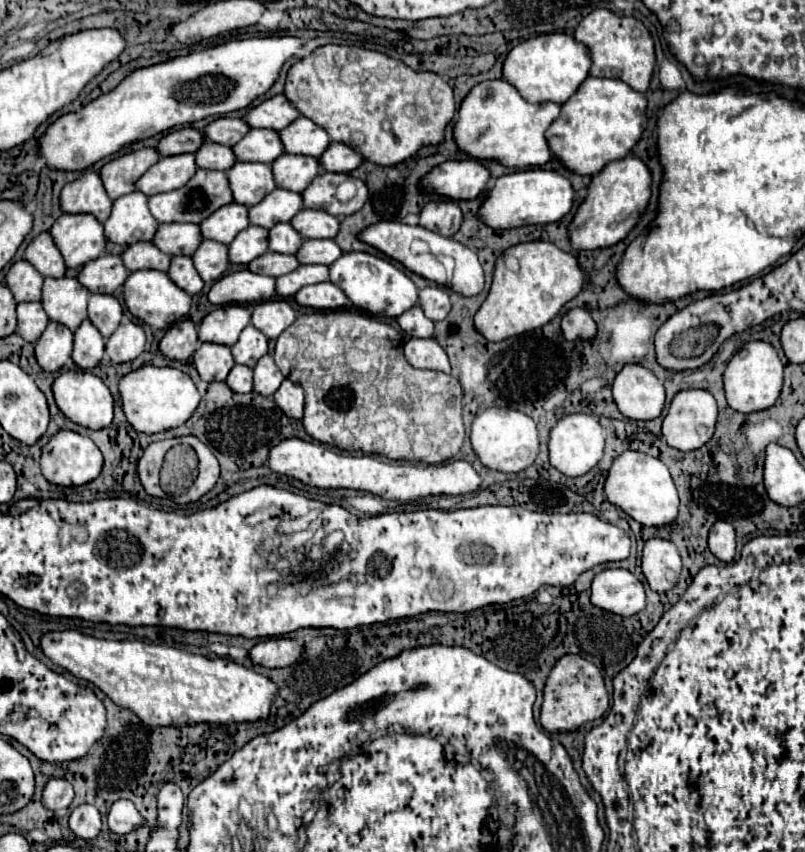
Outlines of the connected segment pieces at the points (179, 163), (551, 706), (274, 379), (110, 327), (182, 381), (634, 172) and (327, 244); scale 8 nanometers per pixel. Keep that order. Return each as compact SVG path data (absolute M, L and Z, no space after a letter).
M171 155L161 157L153 169L149 169L141 181L137 181L137 191L145 195L157 195L165 191L181 189L197 171L195 155Z
M563 655L549 673L545 691L543 691L543 707L541 707L541 725L545 731L575 731L583 723L599 719L607 711L609 699L603 685L603 677L599 669L585 661L581 655Z
M265 355L259 359L259 363L255 365L255 371L253 371L253 385L255 385L255 391L261 393L261 395L273 395L281 381L285 379L279 371L279 367L275 365L273 357L271 355Z
M103 293L91 295L89 319L101 331L103 337L109 337L117 329L121 317L123 317L123 307L117 297L103 295Z
M141 365L139 369L123 375L119 379L119 395L123 413L133 429L149 435L183 425L191 417L193 409L197 409L197 401L201 399L197 387L187 373L173 367L155 365Z
M625 157L621 161L611 161L601 173L597 173L589 185L589 195L577 209L569 225L569 237L575 249L599 249L611 247L623 241L631 229L641 221L643 211L651 199L651 171L639 157Z
M305 239L301 249L297 251L297 259L301 263L321 263L321 265L331 265L341 255L343 251L335 241L321 241L321 239Z

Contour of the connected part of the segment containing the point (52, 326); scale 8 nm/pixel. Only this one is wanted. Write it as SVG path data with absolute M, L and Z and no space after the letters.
M51 321L35 343L35 357L45 371L59 371L71 357L73 331L63 323Z

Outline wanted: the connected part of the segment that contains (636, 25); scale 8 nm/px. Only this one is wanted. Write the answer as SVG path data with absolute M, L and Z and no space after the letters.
M595 9L577 25L575 39L585 43L591 51L593 65L589 75L615 77L641 93L647 91L657 59L655 59L655 41L649 29L639 19L627 15L615 15L609 9Z

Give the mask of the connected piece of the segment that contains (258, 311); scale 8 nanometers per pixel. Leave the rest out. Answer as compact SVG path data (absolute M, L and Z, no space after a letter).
M271 299L257 303L253 309L251 323L269 339L277 339L293 321L297 319L297 313L293 307L283 299Z

